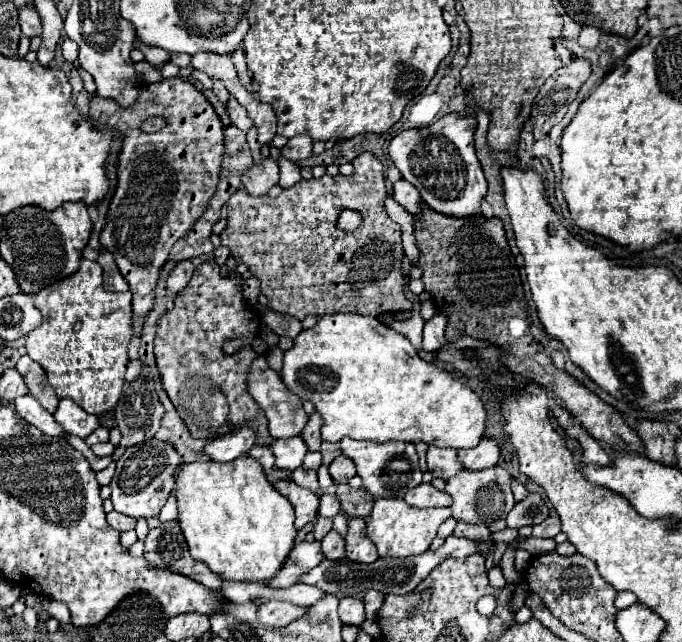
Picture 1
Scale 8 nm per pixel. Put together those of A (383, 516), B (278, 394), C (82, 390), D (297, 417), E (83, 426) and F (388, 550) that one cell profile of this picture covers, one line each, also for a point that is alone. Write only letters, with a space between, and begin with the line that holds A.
A F
B D
C
E

